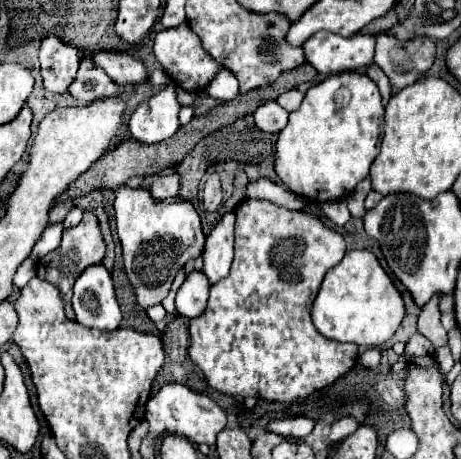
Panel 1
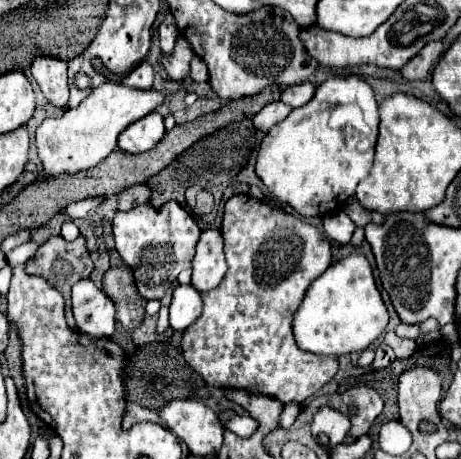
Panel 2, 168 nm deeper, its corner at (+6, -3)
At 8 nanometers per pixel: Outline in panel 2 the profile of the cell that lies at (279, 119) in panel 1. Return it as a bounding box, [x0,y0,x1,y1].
[253,101,291,133]

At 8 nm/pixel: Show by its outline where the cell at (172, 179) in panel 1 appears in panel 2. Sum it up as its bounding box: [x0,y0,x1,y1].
[115,185,151,211]

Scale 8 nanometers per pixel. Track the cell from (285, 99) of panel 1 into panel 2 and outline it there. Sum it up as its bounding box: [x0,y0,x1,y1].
[281,81,317,107]

